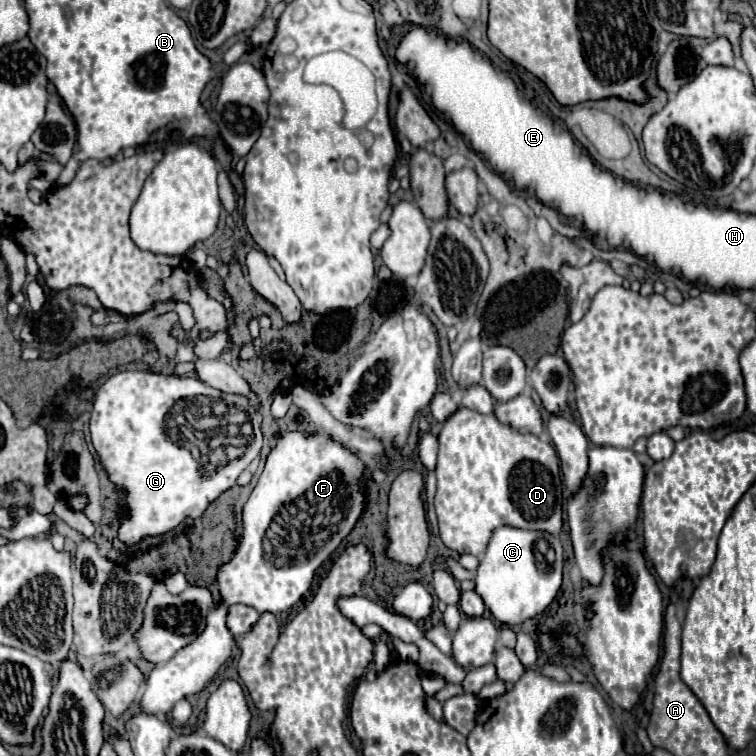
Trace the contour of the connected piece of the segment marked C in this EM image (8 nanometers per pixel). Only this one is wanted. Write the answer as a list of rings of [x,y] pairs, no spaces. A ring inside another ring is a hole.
[[[498,527],[492,533],[488,549],[476,571],[476,593],[484,599],[492,617],[506,625],[518,625],[534,615],[540,615],[556,597],[562,585],[564,555],[560,539],[542,531],[524,531],[516,527]],[[546,539],[554,549],[554,563],[546,569],[536,565],[534,543]]]

